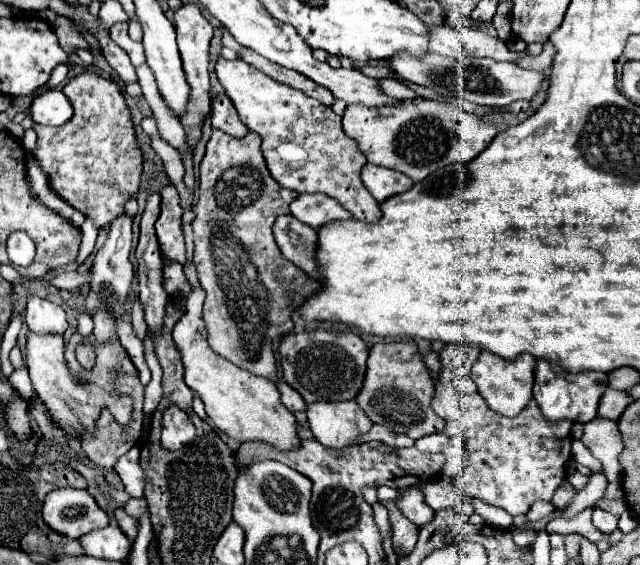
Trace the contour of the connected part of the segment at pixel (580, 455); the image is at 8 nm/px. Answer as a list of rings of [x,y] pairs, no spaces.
[[[573,440],[571,452],[573,452],[573,458],[575,458],[579,464],[583,464],[583,466],[587,466],[587,468],[591,470],[591,474],[603,472],[603,464],[591,454],[591,450],[589,450],[581,440]]]

